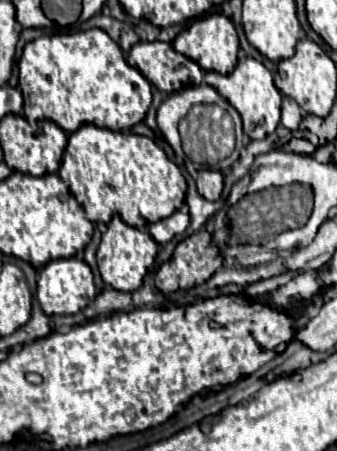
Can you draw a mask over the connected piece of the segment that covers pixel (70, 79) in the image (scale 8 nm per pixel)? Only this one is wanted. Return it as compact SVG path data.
M103 29L55 33L29 41L19 59L19 87L29 123L49 119L69 133L85 123L113 131L131 129L145 119L151 105L151 83L127 65L119 45Z

